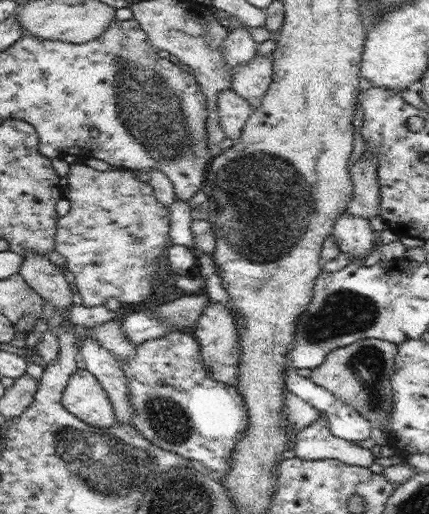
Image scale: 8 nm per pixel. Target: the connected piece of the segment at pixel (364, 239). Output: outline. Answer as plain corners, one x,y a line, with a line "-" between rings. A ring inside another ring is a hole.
347,211
338,216
331,234
335,237
339,250
356,260
364,260
374,250
374,244
377,244
369,221

